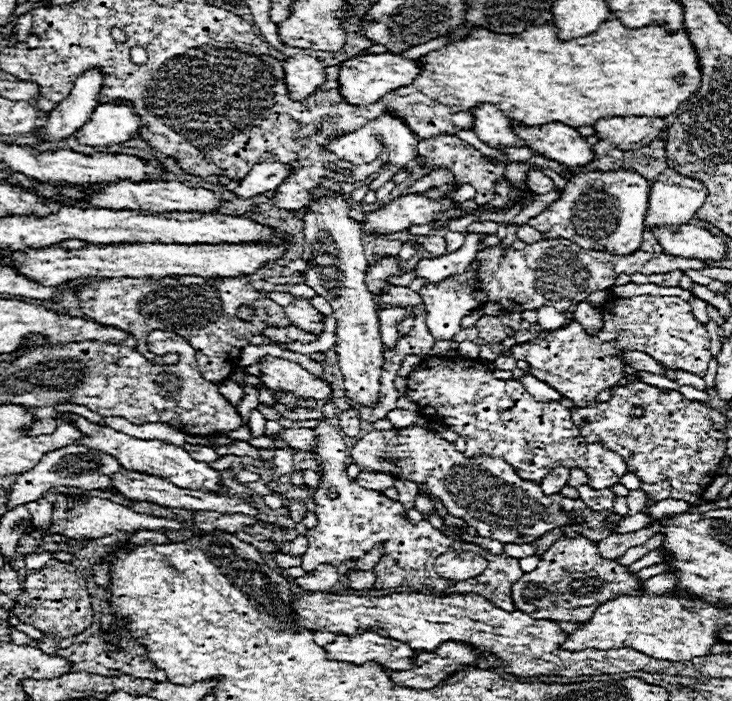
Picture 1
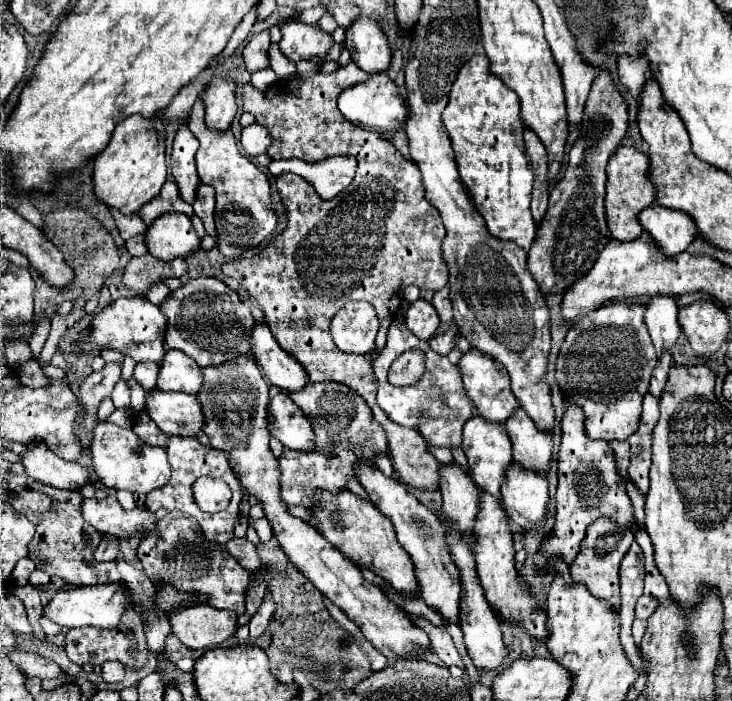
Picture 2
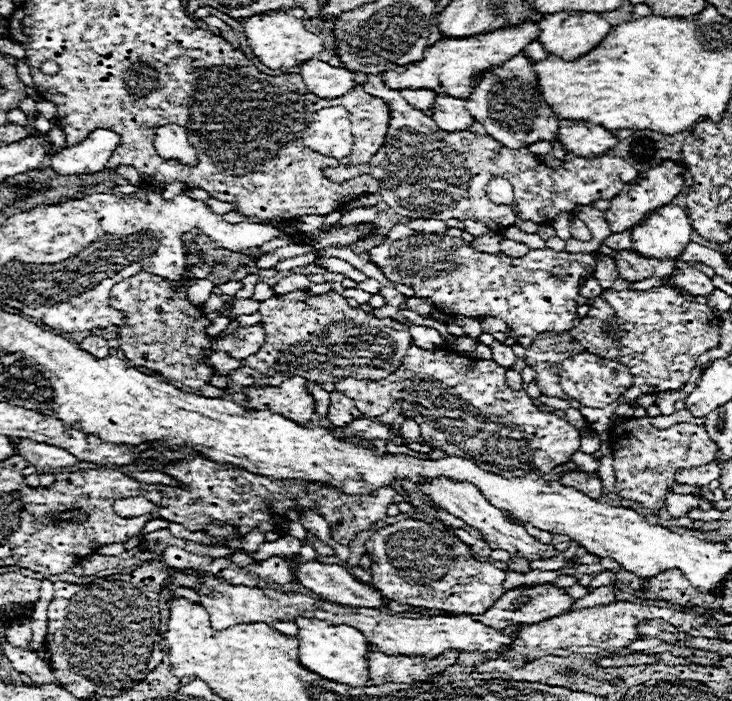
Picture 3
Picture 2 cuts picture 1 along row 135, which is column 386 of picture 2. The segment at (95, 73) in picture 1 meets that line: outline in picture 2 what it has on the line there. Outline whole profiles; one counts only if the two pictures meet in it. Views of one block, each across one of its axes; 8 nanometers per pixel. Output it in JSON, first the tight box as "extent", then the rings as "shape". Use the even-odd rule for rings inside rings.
{"extent":[346,18,392,74],"shape":[[[358,18],[346,30],[346,46],[352,60],[368,74],[386,72],[392,62],[388,38],[382,28],[370,18]]]}

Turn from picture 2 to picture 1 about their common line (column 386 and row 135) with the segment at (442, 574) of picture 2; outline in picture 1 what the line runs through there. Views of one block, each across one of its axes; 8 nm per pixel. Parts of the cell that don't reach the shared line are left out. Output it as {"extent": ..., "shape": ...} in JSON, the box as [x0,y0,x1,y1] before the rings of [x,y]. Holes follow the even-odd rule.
{"extent":[472,106,528,148],"shape":[[[478,106],[476,110],[472,110],[472,114],[476,114],[476,128],[472,130],[490,148],[528,146],[522,138],[514,134],[514,120],[504,116],[496,106]]]}

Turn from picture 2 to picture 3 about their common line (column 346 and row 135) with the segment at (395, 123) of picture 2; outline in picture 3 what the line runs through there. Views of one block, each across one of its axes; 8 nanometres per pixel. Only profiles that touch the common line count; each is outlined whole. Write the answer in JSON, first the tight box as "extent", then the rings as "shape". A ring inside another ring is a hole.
{"extent":[50,128,120,174],"shape":[[[98,128],[84,142],[58,150],[50,158],[50,166],[58,174],[94,174],[106,168],[118,144],[120,136],[116,132]]]}

